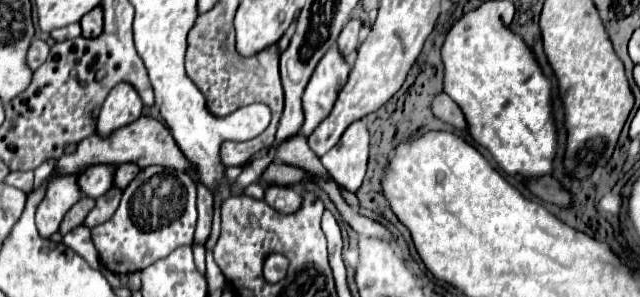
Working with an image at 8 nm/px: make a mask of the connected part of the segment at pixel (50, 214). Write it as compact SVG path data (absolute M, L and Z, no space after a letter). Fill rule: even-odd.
M55 168L47 182L45 200L41 200L35 212L39 234L43 238L49 238L51 234L55 234L65 212L77 200L81 200L81 188L77 188L77 176L57 176L57 168Z

